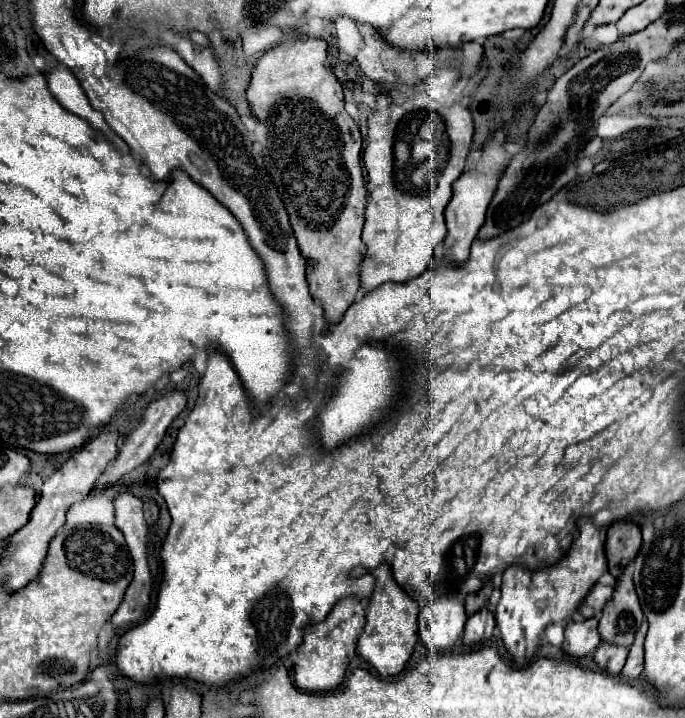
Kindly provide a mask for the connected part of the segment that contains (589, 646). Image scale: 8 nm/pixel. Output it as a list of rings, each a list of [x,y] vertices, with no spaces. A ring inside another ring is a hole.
[[[597,618],[583,622],[569,622],[565,626],[565,642],[563,650],[575,658],[587,656],[601,644],[601,636],[597,630]]]

